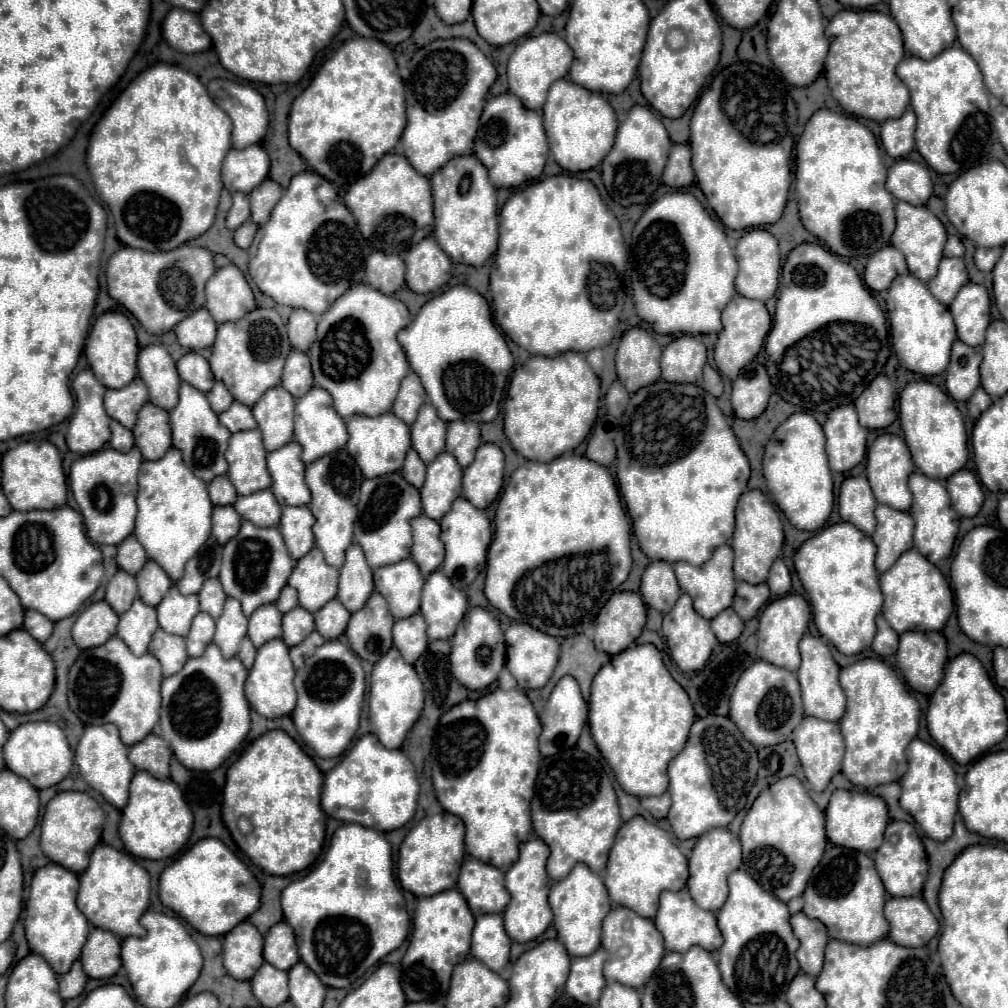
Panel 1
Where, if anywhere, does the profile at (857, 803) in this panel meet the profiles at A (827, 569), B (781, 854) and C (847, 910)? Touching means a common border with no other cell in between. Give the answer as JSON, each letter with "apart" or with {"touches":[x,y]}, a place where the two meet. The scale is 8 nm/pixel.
{"A":"apart","B":{"touches":[825,829]},"C":{"touches":[841,846]}}

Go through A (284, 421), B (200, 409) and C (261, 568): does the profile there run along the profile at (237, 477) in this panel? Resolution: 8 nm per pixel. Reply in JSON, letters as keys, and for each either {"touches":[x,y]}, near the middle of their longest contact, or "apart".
{"A":{"touches":[262,439]},"B":{"touches":[224,454]},"C":"apart"}

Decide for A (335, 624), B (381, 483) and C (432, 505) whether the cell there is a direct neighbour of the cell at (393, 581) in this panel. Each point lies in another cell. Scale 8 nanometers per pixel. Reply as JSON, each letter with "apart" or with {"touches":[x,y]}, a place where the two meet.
{"A":"apart","B":{"touches":[391,563]},"C":"apart"}

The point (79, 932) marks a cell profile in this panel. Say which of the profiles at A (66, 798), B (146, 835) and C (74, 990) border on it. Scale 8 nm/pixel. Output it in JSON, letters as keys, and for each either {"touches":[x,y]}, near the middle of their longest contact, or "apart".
{"A":{"touches":[64,867]},"B":"apart","C":{"touches":[69,969]}}

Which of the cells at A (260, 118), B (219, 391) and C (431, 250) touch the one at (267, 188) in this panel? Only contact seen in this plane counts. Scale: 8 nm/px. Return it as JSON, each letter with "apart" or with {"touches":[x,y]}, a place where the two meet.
{"A":"apart","B":"apart","C":"apart"}

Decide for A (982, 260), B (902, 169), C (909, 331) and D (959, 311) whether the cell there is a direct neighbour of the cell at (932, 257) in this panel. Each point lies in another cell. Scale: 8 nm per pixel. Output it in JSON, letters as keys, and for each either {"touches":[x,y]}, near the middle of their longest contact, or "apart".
{"A":"apart","B":{"touches":[910,204]},"C":{"touches":[917,277]},"D":"apart"}

